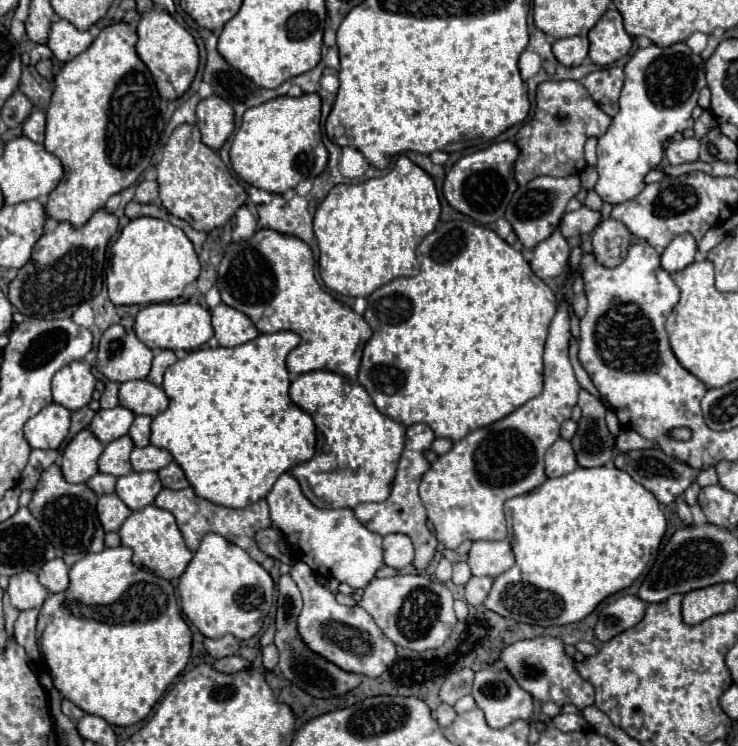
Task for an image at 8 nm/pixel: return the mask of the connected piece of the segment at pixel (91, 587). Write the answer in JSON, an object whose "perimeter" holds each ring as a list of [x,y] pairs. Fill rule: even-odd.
{"perimeter":[[[106,547],[104,551],[100,553],[88,553],[84,555],[78,563],[74,563],[70,567],[70,585],[66,591],[62,593],[56,593],[56,595],[50,595],[42,609],[40,609],[40,615],[38,615],[38,643],[40,643],[40,651],[42,651],[42,657],[44,657],[44,663],[50,671],[50,677],[54,681],[54,687],[60,691],[62,697],[70,699],[74,705],[78,705],[84,713],[92,713],[92,715],[98,715],[102,719],[106,719],[110,725],[120,725],[120,727],[128,727],[128,725],[134,725],[138,721],[142,721],[150,711],[152,707],[156,705],[156,701],[164,695],[164,691],[168,689],[168,685],[184,671],[188,659],[190,659],[190,645],[192,645],[192,633],[190,633],[190,627],[186,625],[180,609],[178,609],[178,603],[176,603],[176,597],[174,597],[174,587],[170,585],[170,581],[150,573],[150,571],[142,571],[138,567],[132,565],[132,549],[130,547]]]}

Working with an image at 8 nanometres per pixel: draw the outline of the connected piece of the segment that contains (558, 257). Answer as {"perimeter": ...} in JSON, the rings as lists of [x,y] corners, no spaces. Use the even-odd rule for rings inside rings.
{"perimeter":[[[554,231],[548,239],[540,241],[532,251],[534,257],[530,261],[530,267],[540,279],[558,277],[560,273],[566,271],[570,247],[560,231]]]}

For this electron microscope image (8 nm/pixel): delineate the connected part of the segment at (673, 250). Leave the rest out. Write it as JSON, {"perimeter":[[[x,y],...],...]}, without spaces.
{"perimeter":[[[678,235],[662,253],[660,265],[668,273],[676,273],[684,267],[688,267],[694,261],[696,255],[696,239],[692,235]]]}

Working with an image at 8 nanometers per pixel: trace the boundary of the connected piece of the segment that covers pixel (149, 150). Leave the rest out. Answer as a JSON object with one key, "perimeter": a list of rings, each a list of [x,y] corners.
{"perimeter":[[[126,23],[104,27],[84,53],[64,63],[54,79],[56,87],[46,111],[44,147],[64,165],[64,177],[48,195],[46,203],[46,215],[58,223],[68,221],[76,229],[82,227],[100,207],[104,207],[108,197],[134,185],[140,173],[150,165],[160,131],[164,129],[164,121],[160,117],[160,95],[148,67],[140,61],[134,49],[136,41],[136,31],[132,31]]]}

